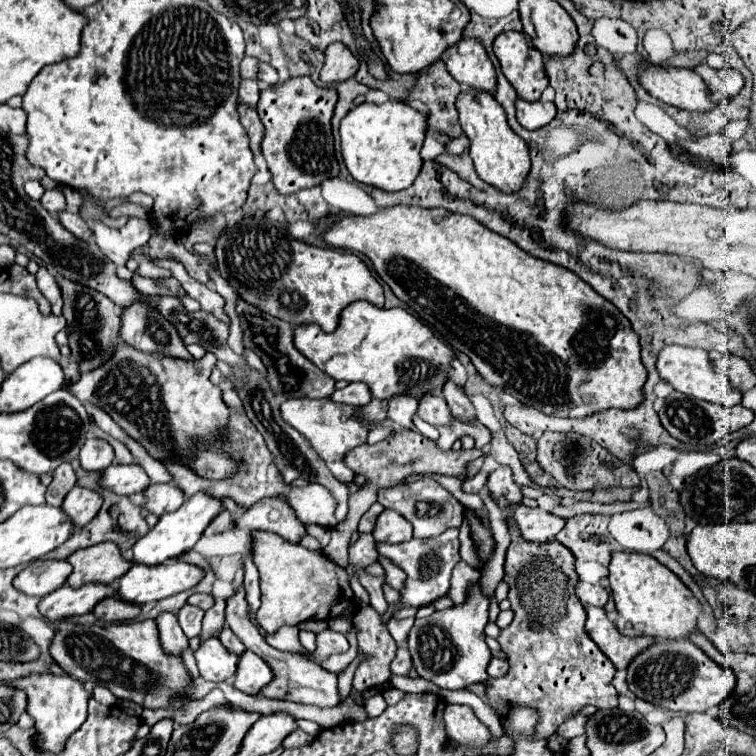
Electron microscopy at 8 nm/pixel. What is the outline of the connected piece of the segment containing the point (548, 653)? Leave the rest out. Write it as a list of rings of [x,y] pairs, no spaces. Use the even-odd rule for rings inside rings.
[[[512,539],[504,567],[514,621],[500,631],[498,643],[508,657],[510,671],[500,679],[488,679],[484,683],[488,703],[500,717],[500,723],[504,723],[514,707],[532,707],[540,715],[534,737],[546,739],[556,733],[564,719],[576,715],[584,705],[598,709],[616,707],[618,693],[612,685],[616,669],[596,651],[592,639],[584,635],[586,615],[574,593],[578,573],[572,553],[556,541],[532,543]]]

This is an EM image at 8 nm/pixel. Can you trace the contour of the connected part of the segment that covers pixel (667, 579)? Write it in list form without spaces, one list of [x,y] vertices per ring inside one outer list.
[[[616,553],[610,561],[610,589],[616,605],[616,629],[622,635],[686,639],[698,631],[702,605],[692,591],[662,563],[644,553]]]

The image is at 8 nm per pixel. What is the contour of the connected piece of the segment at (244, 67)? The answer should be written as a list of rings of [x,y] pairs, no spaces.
[[[244,57],[240,63],[240,75],[244,79],[256,79],[258,75],[258,59],[256,57]]]

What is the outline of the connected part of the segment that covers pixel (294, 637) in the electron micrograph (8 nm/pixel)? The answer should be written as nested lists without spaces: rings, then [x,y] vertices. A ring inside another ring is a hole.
[[[288,625],[280,627],[276,631],[276,635],[266,635],[266,641],[280,651],[288,651],[288,653],[300,653],[304,657],[308,657],[310,653],[304,651],[302,647],[298,647],[298,627],[288,627]]]

